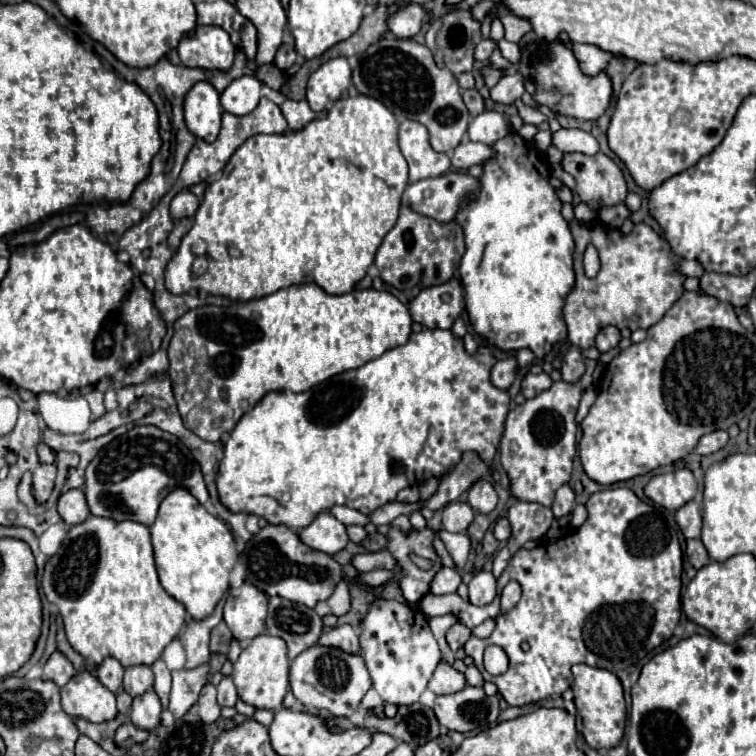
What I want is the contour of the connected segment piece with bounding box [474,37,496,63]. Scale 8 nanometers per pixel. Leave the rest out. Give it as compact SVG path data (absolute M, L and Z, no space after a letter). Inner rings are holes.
M488 37L488 39L484 39L478 47L476 47L476 61L482 61L482 63L486 63L488 61L488 57L492 55L492 51L496 49L496 43Z

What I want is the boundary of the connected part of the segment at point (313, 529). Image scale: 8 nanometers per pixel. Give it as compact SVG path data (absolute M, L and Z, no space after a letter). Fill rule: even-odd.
M330 513L316 515L308 527L298 531L298 535L302 543L306 543L316 551L324 551L328 555L338 553L348 543L346 527Z

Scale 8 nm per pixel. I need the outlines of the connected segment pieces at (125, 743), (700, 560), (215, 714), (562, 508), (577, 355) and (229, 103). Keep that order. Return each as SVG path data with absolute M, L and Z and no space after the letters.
M130 721L124 723L118 731L116 731L116 745L130 749L134 743L142 743L148 739L148 731L140 731L138 727L134 727Z
M690 539L686 553L688 553L688 559L694 565L694 569L700 569L700 567L704 567L704 565L710 563L708 551L704 549L704 545L702 545L700 539Z
M206 683L198 699L198 713L204 723L214 723L220 717L220 705L216 703L216 687Z
M562 485L556 489L554 493L554 503L552 503L552 513L556 517L568 515L574 509L574 491L570 489L570 485Z
M570 345L564 353L564 359L562 359L562 379L564 381L570 381L570 383L576 383L582 373L584 373L584 359L582 359L582 353L578 347Z
M242 75L240 79L234 79L222 93L220 103L224 111L234 115L246 115L250 113L260 99L260 81L254 75Z

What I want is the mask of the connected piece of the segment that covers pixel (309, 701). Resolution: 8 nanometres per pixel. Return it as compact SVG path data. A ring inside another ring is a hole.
M308 647L290 665L290 687L298 701L308 709L326 711L334 717L350 717L364 693L370 689L370 673L362 655L352 655L336 647Z

